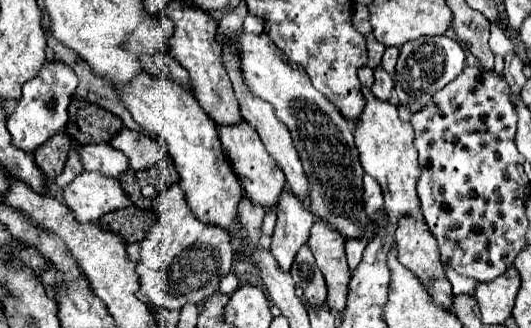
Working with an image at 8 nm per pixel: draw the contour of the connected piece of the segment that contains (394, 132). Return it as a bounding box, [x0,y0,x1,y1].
[353,87,421,221]

